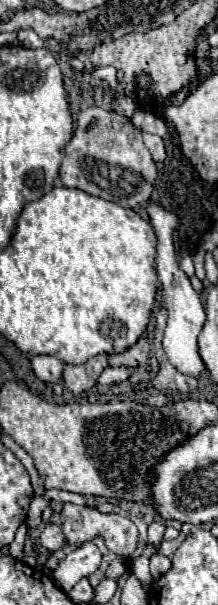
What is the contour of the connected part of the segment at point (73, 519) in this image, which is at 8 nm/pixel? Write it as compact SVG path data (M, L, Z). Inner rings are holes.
M65 504L63 506L63 510L61 510L61 528L63 528L63 534L69 542L69 546L77 548L79 544L85 544L87 540L93 540L95 536L101 536L105 540L107 548L111 552L115 552L117 556L125 558L125 560L131 560L133 552L137 550L137 542L139 542L137 526L129 518L119 516L119 514L101 514L99 510L85 508L85 506L75 506L75 504Z

